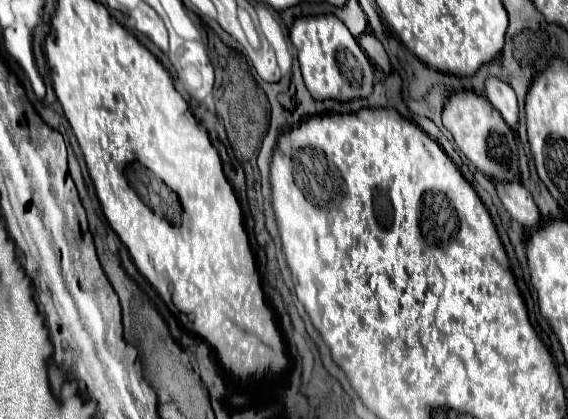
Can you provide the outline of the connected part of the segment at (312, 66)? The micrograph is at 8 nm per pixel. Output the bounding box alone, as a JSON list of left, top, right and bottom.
[289,16,373,102]

